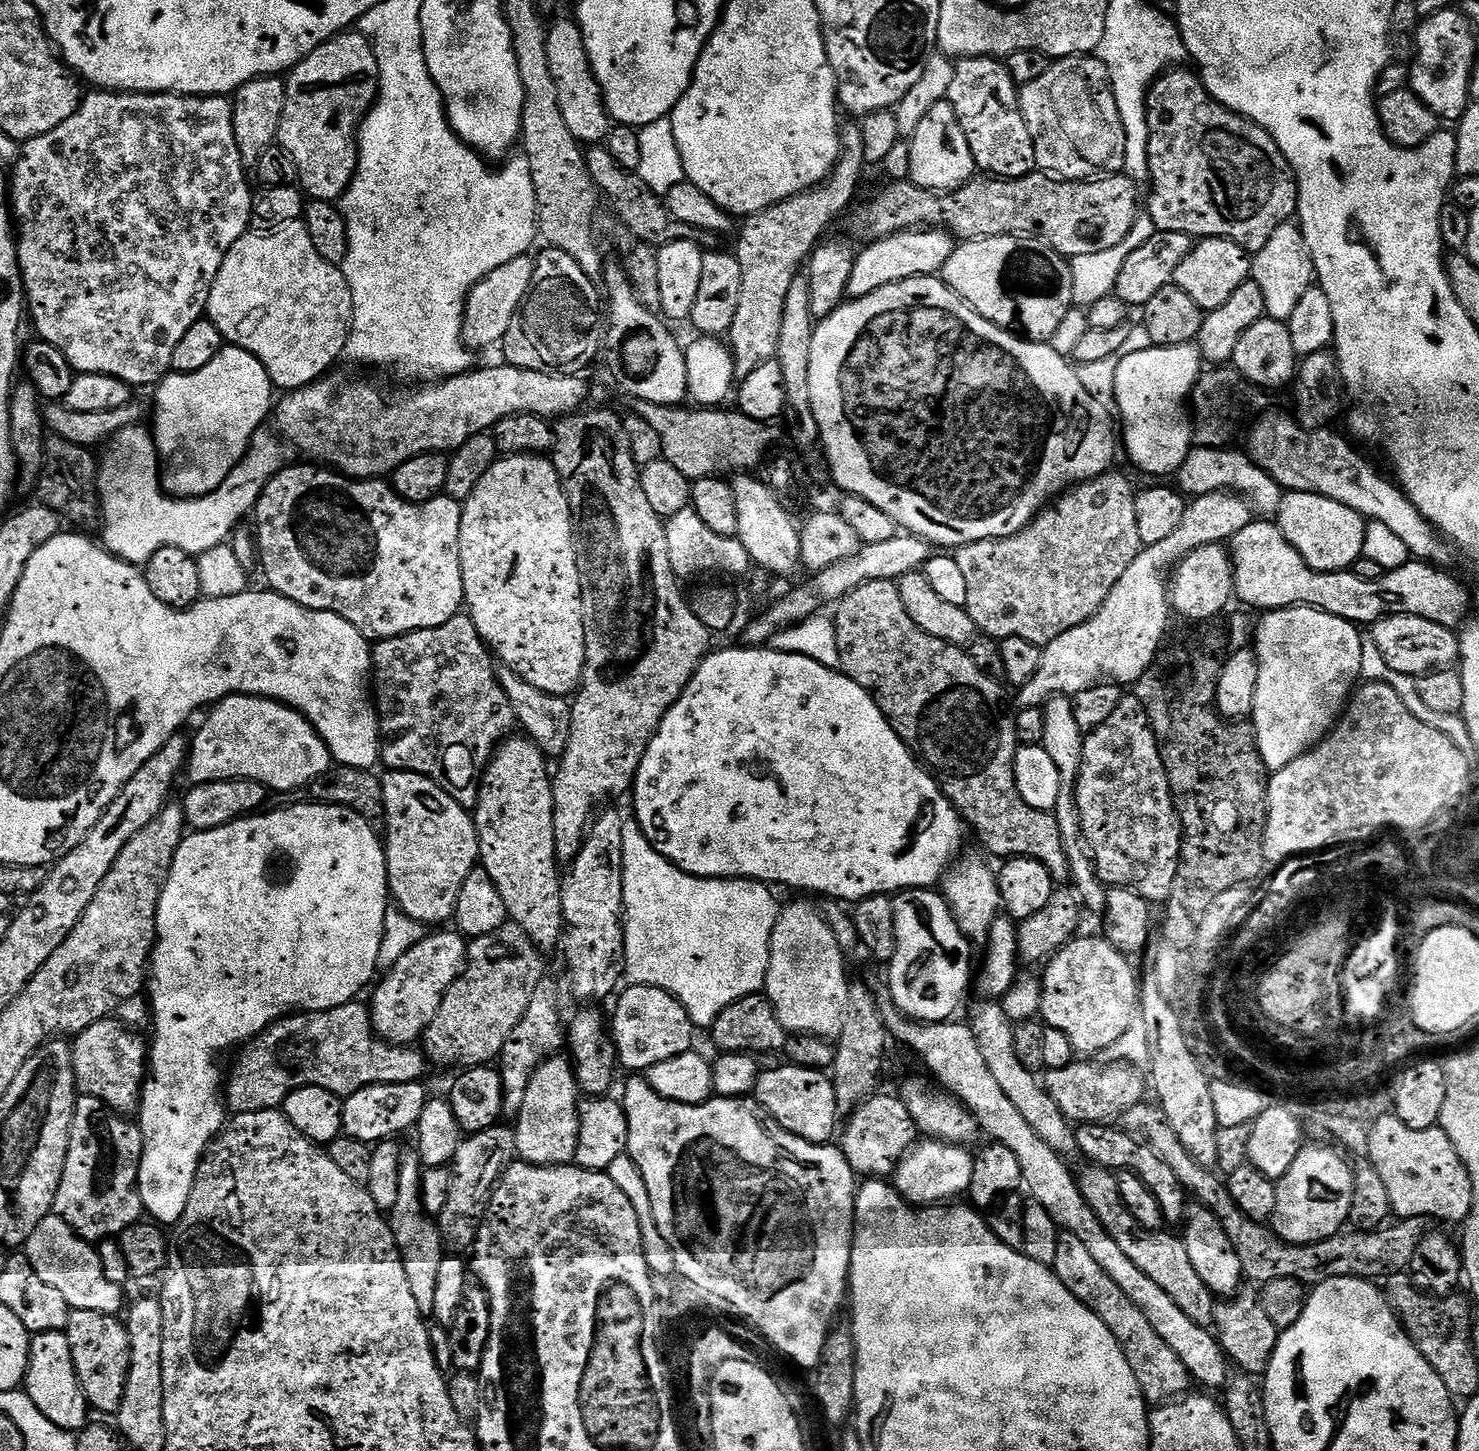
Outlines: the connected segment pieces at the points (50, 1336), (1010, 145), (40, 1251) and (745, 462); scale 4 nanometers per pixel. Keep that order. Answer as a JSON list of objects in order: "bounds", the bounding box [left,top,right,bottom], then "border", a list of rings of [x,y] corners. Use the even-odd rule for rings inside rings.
[{"bounds":[22,1331,90,1434],"border":[[[67,1331],[37,1332],[32,1336],[28,1373],[22,1388],[28,1393],[30,1402],[34,1402],[34,1406],[54,1422],[54,1426],[73,1434],[88,1427],[90,1405],[74,1370],[74,1354],[70,1354]]]},{"bounds":[946,56,1036,180],"border":[[[970,56],[961,59],[955,65],[955,70],[956,73],[950,82],[950,90],[946,98],[958,114],[958,122],[966,134],[966,142],[970,142],[970,150],[976,159],[977,169],[981,173],[1005,180],[1017,180],[1023,176],[1033,175],[1036,168],[1034,142],[1020,109],[1018,86],[1012,81],[1012,75],[1009,74],[1007,67],[996,58]]]},{"bounds":[26,1214,125,1314],"border":[[[50,1214],[42,1222],[38,1222],[38,1230],[34,1230],[34,1234],[30,1234],[28,1239],[26,1255],[30,1266],[34,1266],[34,1274],[38,1274],[42,1282],[54,1286],[54,1290],[59,1290],[62,1298],[66,1298],[69,1308],[116,1314],[121,1311],[120,1307],[125,1307],[125,1289],[106,1278],[99,1251],[89,1241],[77,1236],[61,1216]]]},{"bounds":[635,400,772,481],"border":[[[636,400],[635,415],[641,416],[662,438],[663,459],[671,462],[690,481],[705,480],[733,464],[736,470],[756,470],[764,451],[772,444],[772,432],[767,423],[751,420],[739,410],[693,410],[688,406],[651,404]]]}]

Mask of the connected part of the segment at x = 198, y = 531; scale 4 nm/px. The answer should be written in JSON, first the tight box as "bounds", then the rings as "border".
{"bounds":[98,426,285,599],"border":[[[133,426],[117,432],[107,441],[103,449],[104,460],[102,456],[98,464],[98,504],[102,509],[102,524],[104,520],[103,547],[112,555],[137,566],[147,564],[149,558],[163,548],[186,550],[198,558],[200,590],[207,599],[230,598],[249,591],[249,569],[238,562],[238,554],[234,554],[231,543],[225,541],[241,527],[240,519],[255,509],[268,481],[285,467],[281,441],[269,432],[264,430],[252,437],[240,465],[228,475],[222,486],[218,486],[218,490],[195,498],[166,495],[160,483],[156,441],[149,429],[147,432],[144,426]]]}

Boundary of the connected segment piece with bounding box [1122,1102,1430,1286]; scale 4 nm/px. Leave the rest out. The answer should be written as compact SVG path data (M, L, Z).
M1145 1102L1123 1112L1122 1127L1124 1131L1131 1132L1137 1140L1150 1145L1160 1155L1162 1162L1166 1162L1166 1166L1170 1166L1170 1170L1174 1170L1174 1175L1178 1178L1178 1182L1182 1182L1182 1186L1189 1197L1195 1203L1206 1206L1208 1210L1213 1211L1214 1218L1218 1218L1218 1222L1222 1222L1222 1230L1226 1230L1234 1250L1238 1250L1238 1262L1242 1262L1245 1277L1249 1281L1253 1280L1256 1286L1268 1284L1274 1278L1294 1278L1298 1283L1305 1286L1315 1286L1326 1282L1330 1278L1346 1278L1347 1276L1370 1281L1375 1281L1376 1276L1387 1278L1399 1273L1401 1271L1399 1268L1407 1269L1411 1265L1414 1250L1418 1250L1422 1238L1429 1235L1429 1221L1425 1217L1419 1216L1418 1218L1389 1223L1374 1232L1342 1230L1337 1236L1331 1236L1322 1242L1314 1242L1313 1244L1291 1244L1286 1242L1282 1238L1278 1238L1278 1234L1272 1231L1268 1224L1254 1222L1254 1218L1246 1218L1246 1214L1242 1214L1242 1210L1238 1210L1238 1202L1234 1202L1234 1198L1230 1198L1230 1190L1227 1183L1222 1179L1221 1173L1202 1166L1198 1162L1198 1158L1194 1158L1194 1154L1190 1154L1190 1150L1186 1150L1186 1146L1182 1146L1182 1142L1178 1142L1178 1134L1174 1134L1170 1122L1164 1117L1163 1110L1155 1103L1151 1103Z

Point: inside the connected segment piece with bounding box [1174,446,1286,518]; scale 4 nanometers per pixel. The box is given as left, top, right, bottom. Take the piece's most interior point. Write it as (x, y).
(1212, 469)

